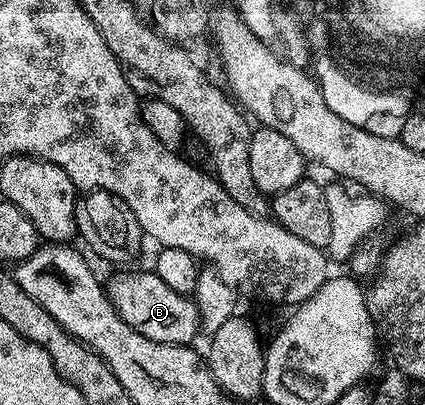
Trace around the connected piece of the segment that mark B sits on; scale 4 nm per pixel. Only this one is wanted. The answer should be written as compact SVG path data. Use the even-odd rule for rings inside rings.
M130 270L115 271L118 273L104 284L106 297L118 312L119 319L132 326L132 330L144 334L144 338L152 338L152 342L193 345L194 334L197 334L200 326L197 303L190 296L181 296L176 294L176 290L168 290L168 286L160 282L153 270L126 271Z

